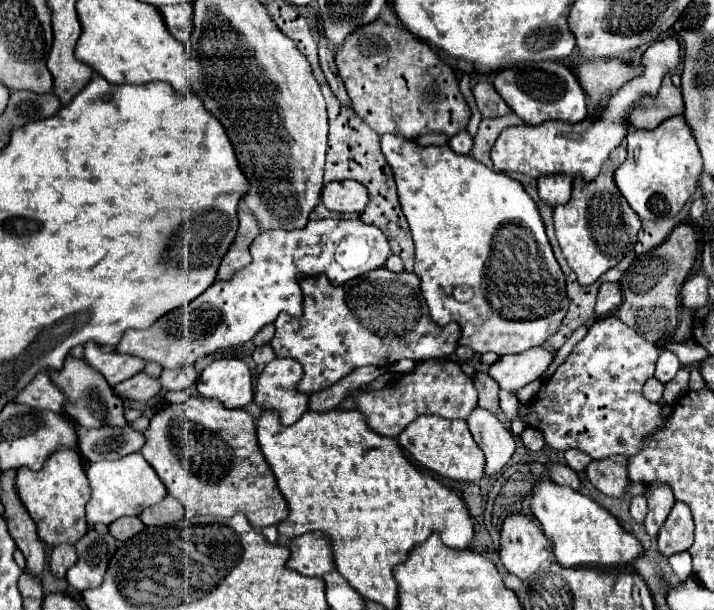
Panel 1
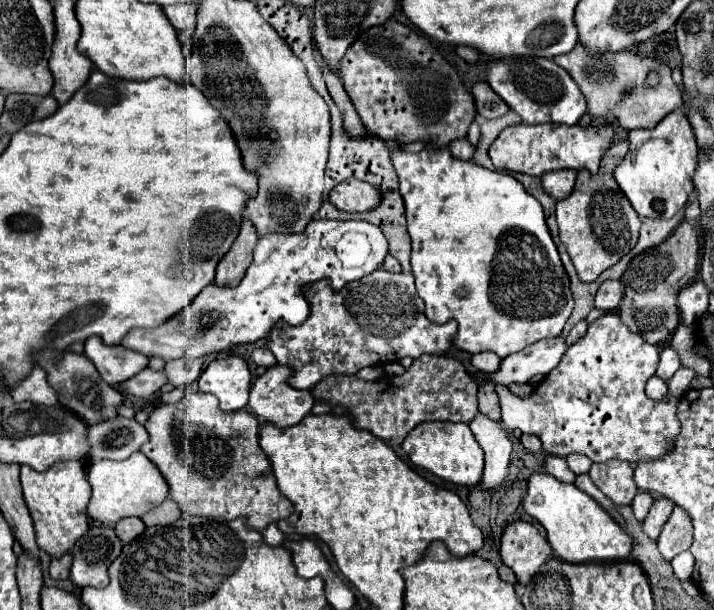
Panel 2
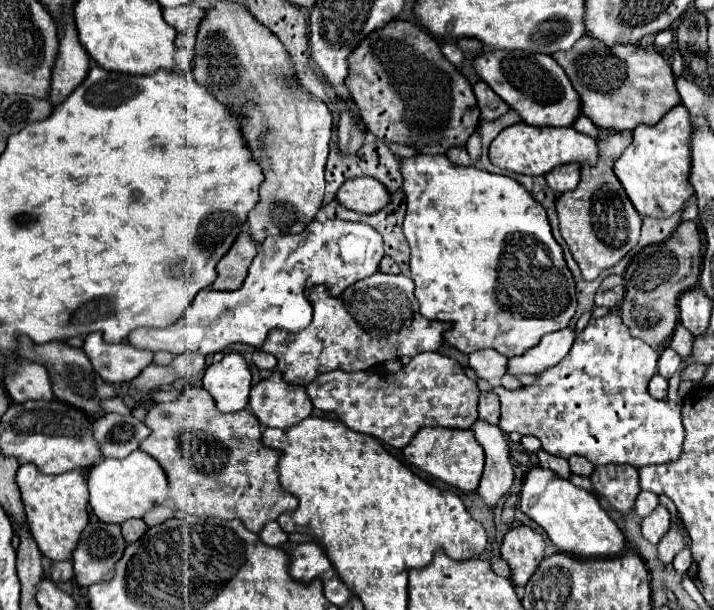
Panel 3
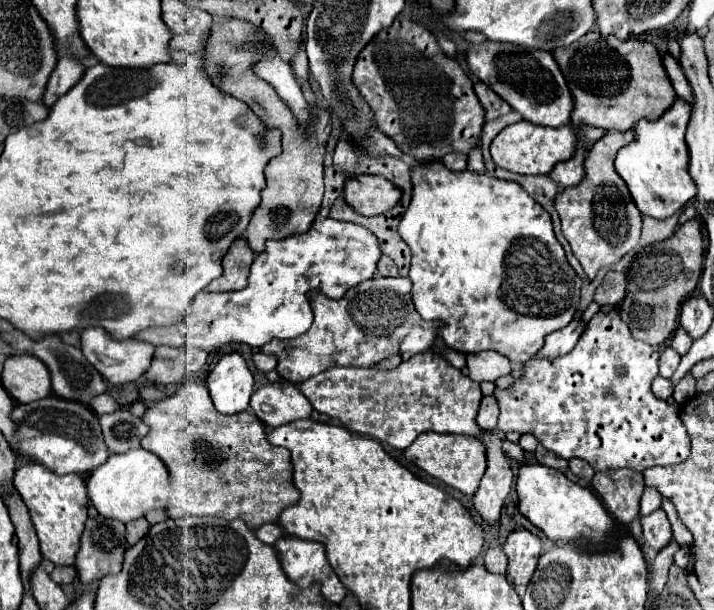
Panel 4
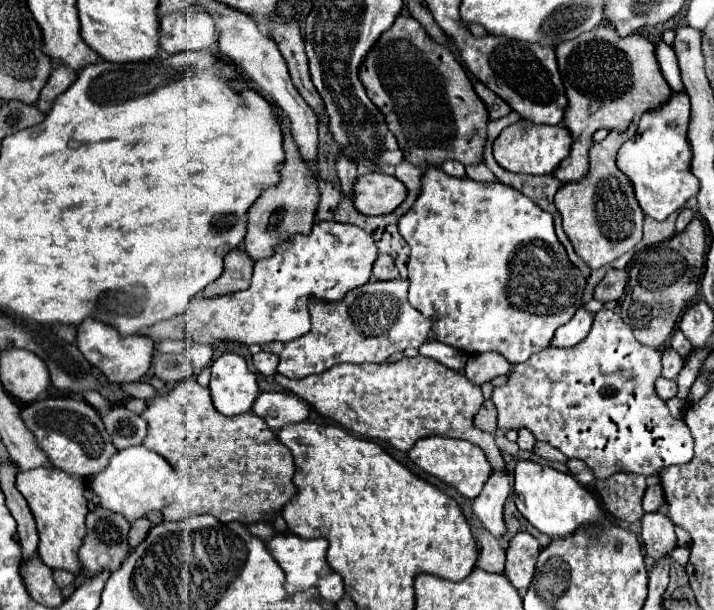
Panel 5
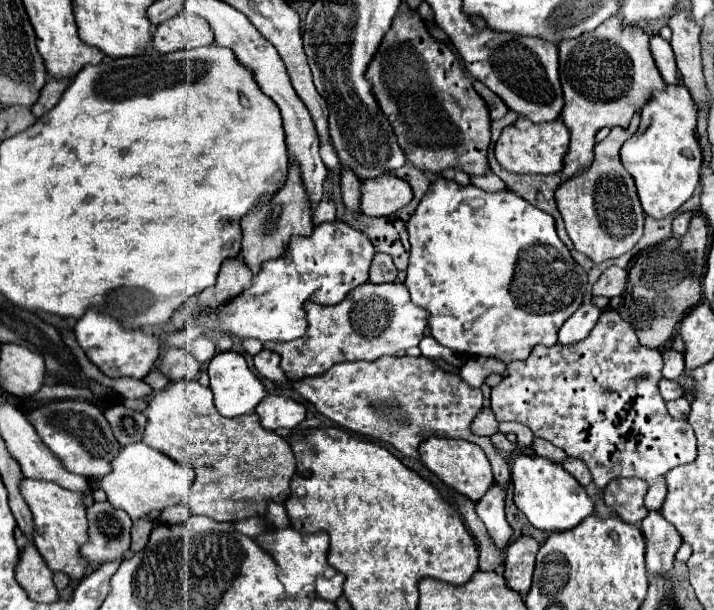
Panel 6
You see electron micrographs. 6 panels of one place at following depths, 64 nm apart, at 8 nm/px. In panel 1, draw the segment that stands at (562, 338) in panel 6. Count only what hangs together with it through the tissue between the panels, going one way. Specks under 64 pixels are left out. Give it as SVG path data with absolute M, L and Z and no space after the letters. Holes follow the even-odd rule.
M536 346L536 348L530 348L528 352L500 358L496 364L488 368L488 374L498 382L500 388L508 392L516 392L522 386L530 384L532 380L538 380L554 362L554 356L556 356L554 350Z

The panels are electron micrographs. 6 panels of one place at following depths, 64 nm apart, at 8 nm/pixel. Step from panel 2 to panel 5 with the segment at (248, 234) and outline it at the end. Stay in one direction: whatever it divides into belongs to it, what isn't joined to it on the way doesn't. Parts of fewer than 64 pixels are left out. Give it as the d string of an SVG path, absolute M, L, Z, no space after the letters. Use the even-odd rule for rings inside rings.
M242 248L232 250L224 260L222 276L216 282L212 282L208 288L204 288L200 296L216 298L216 296L238 292L238 290L246 290L250 286L252 268L254 268L254 262L248 258L248 254Z

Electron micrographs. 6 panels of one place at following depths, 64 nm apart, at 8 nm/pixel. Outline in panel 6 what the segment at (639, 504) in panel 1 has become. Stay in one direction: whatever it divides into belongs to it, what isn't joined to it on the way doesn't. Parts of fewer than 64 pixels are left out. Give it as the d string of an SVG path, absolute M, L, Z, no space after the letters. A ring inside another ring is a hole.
M660 478L650 484L648 494L644 498L644 504L648 510L660 510L664 504L664 498L666 498L666 482L664 482L664 478Z

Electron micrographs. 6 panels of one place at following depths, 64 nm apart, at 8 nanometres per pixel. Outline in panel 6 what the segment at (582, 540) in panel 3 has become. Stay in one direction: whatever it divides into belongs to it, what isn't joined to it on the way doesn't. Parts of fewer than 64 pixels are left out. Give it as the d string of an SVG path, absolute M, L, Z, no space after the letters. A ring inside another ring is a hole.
M520 454L512 464L512 488L514 504L526 514L528 522L540 530L568 530L578 526L588 514L594 512L594 504L586 490L572 480L572 476L556 462L542 456Z

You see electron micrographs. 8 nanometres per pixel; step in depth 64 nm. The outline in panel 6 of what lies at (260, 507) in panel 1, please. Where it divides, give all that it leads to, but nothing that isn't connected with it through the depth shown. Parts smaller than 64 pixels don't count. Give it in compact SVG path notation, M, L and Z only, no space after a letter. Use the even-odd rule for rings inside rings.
M198 380L172 382L168 388L158 392L150 400L148 408L144 410L144 416L148 418L144 442L168 454L172 460L180 464L188 460L188 464L192 464L196 470L196 482L188 498L184 500L190 506L192 514L210 516L220 522L234 522L252 516L264 516L268 502L284 502L290 496L290 478L296 472L294 452L290 444L276 432L264 430L260 426L260 418L254 412L248 416L240 416L236 420L220 416L214 408L210 388L198 384Z

